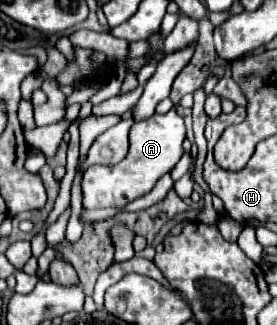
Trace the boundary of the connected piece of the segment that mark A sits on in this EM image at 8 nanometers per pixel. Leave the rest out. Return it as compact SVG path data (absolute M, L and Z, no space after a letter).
M176 106L166 114L152 114L142 122L134 122L128 134L128 154L114 166L90 166L82 180L82 204L86 209L118 207L124 208L128 202L148 194L154 184L168 174L182 158L182 142L186 138L186 128Z

